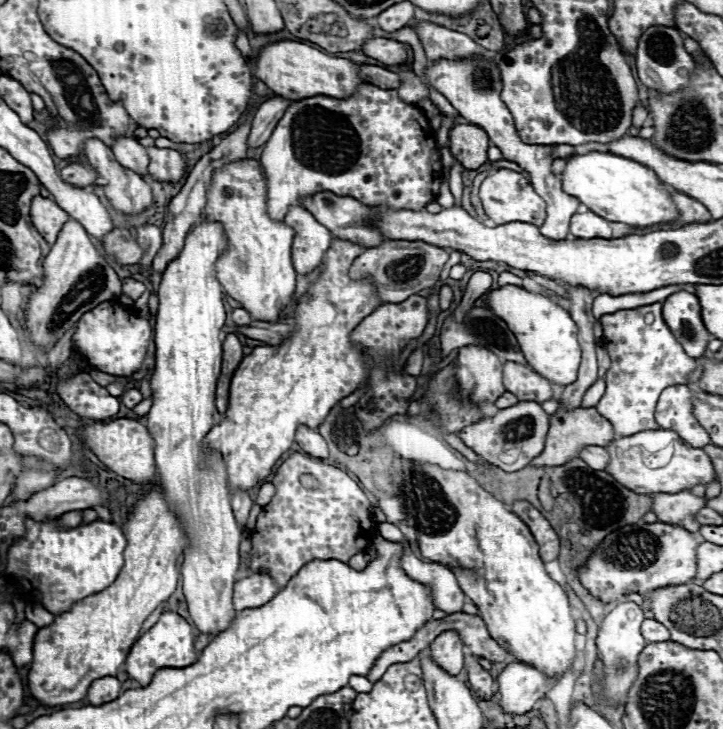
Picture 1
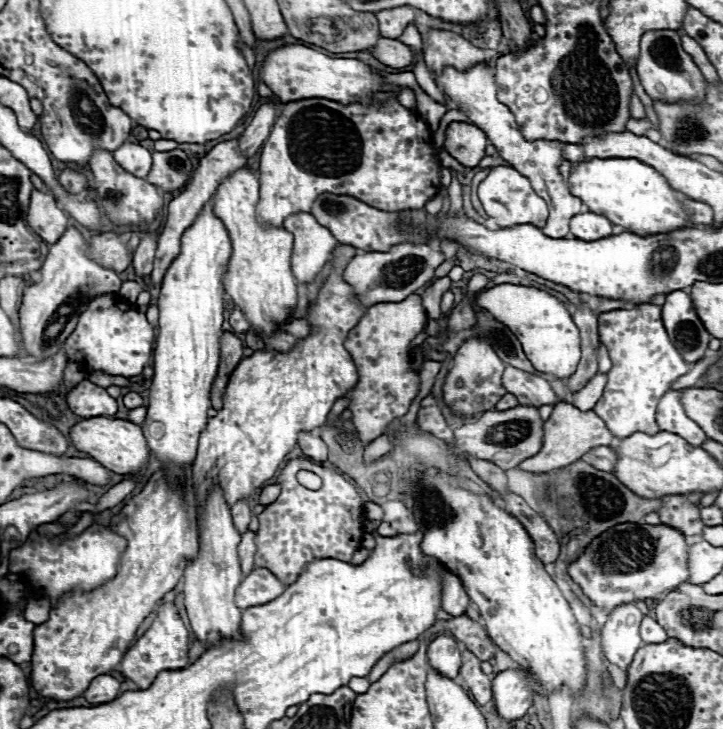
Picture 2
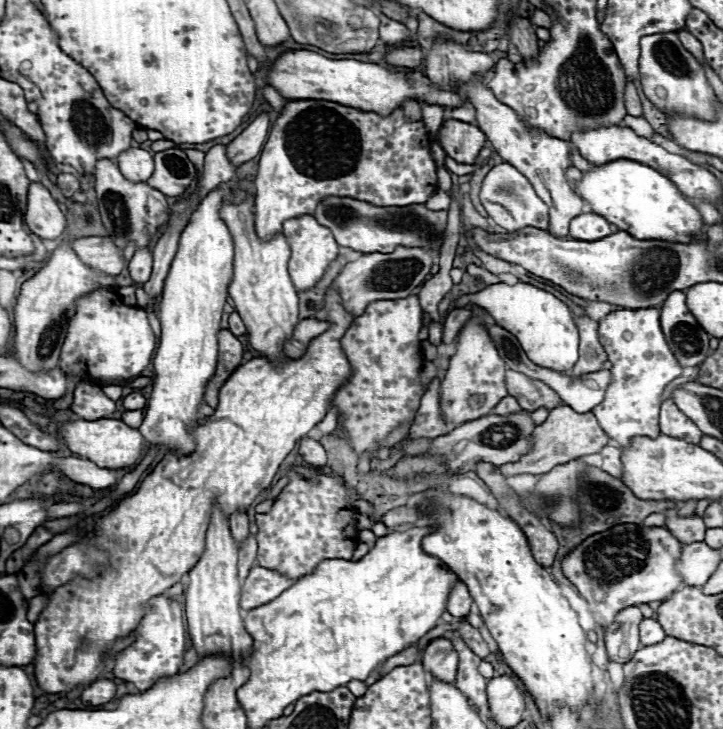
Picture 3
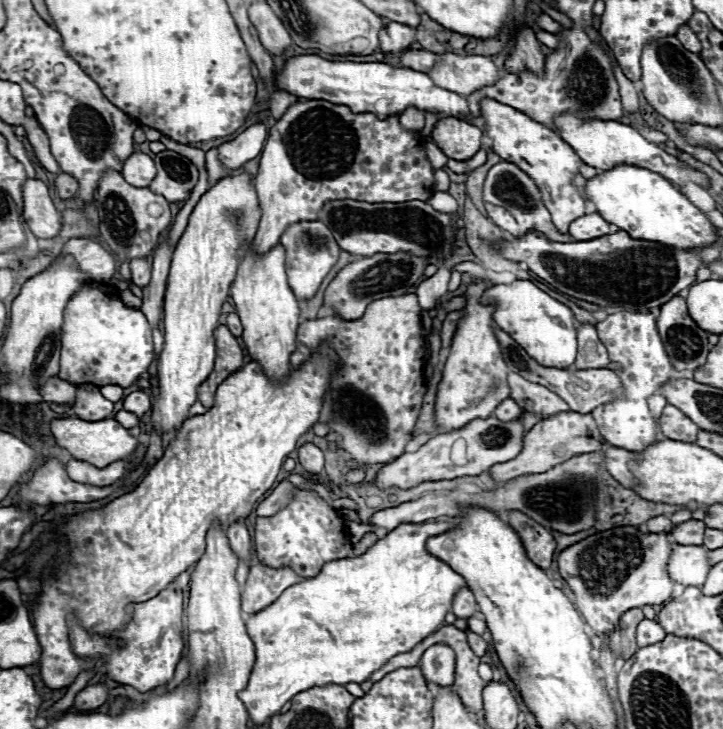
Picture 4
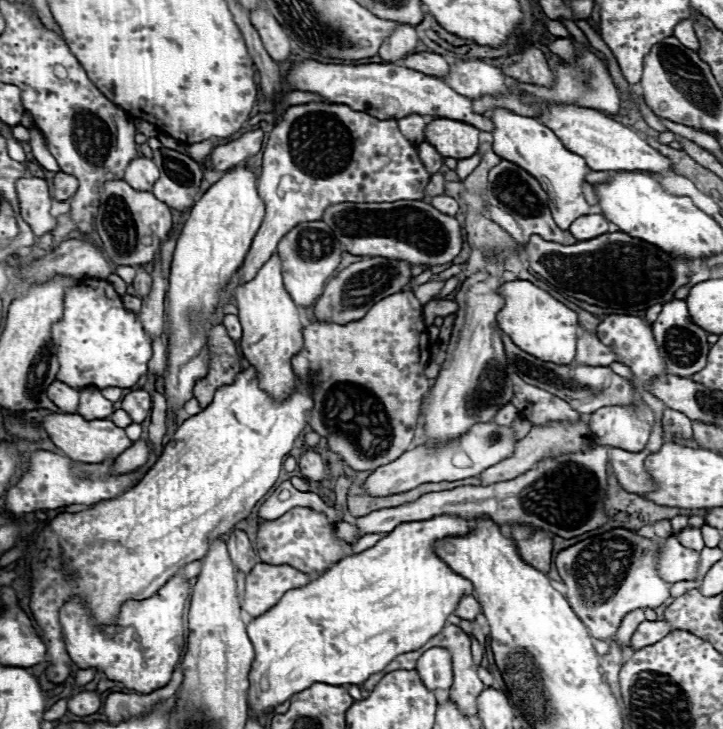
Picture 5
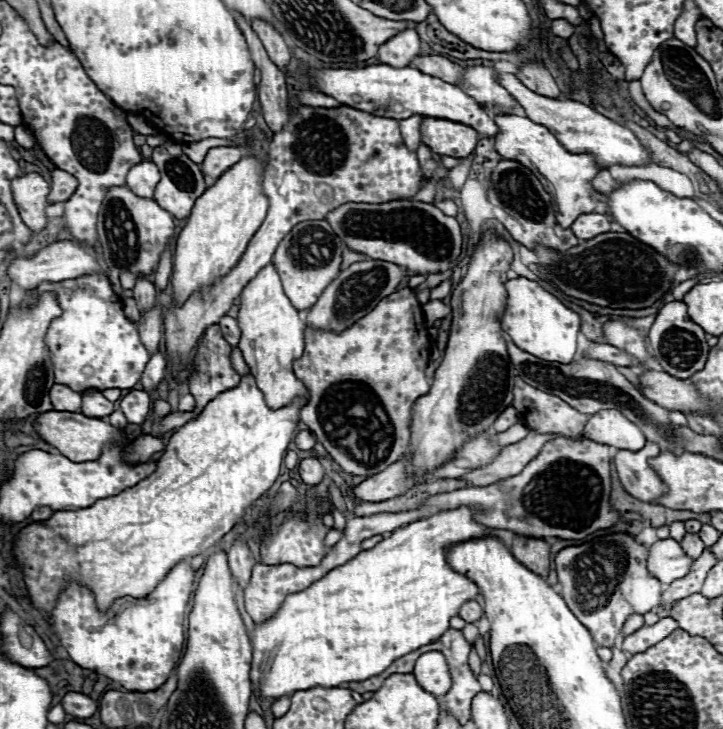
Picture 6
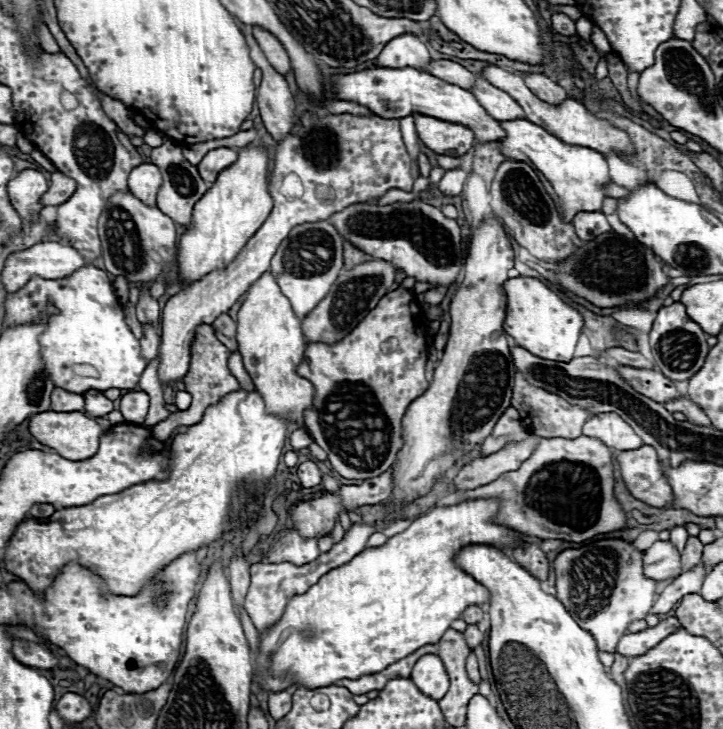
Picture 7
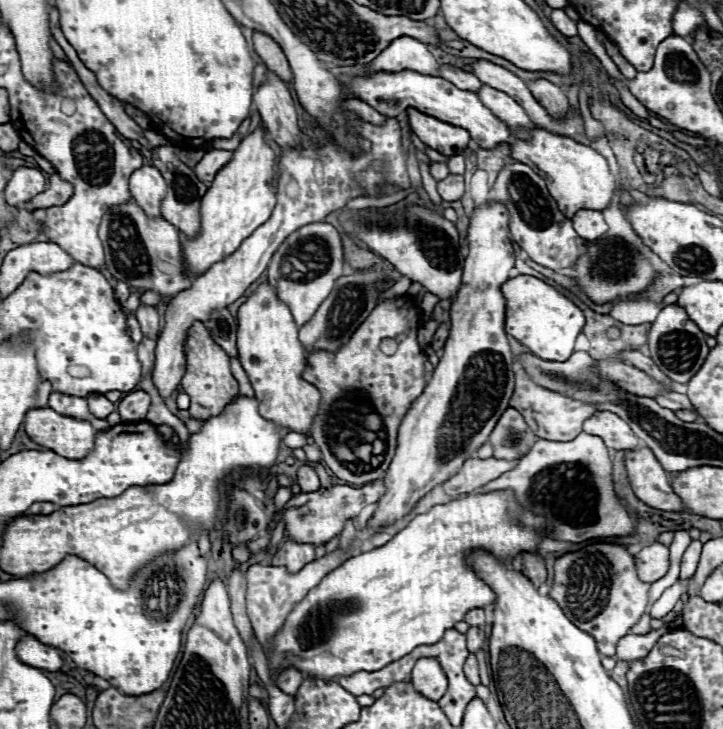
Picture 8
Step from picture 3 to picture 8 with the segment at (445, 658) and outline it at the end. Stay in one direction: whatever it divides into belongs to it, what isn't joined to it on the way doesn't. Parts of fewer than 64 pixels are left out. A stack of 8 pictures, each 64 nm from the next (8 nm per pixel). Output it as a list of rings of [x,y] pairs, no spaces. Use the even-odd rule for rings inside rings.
[[[422,658],[416,662],[412,670],[412,684],[422,696],[430,700],[440,700],[448,688],[446,674],[440,662],[434,658]]]

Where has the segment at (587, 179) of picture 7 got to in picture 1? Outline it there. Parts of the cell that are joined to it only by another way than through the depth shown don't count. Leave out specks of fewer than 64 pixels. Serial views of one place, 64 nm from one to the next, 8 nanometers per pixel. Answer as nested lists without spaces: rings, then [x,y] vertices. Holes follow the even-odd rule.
[[[472,56],[472,58],[462,58],[462,60],[436,60],[436,62],[428,62],[426,70],[424,70],[430,86],[444,94],[448,98],[448,102],[460,112],[462,118],[466,118],[470,124],[480,126],[482,130],[486,130],[486,134],[490,136],[490,140],[502,150],[502,154],[506,156],[506,160],[512,160],[516,164],[520,164],[532,180],[532,186],[536,192],[542,194],[542,198],[546,200],[546,220],[540,226],[540,232],[548,238],[548,240],[564,240],[570,228],[570,218],[572,214],[576,214],[578,210],[578,200],[570,194],[566,194],[562,190],[562,182],[560,176],[552,174],[550,166],[552,166],[552,158],[550,158],[550,146],[532,146],[532,144],[524,144],[514,128],[512,122],[512,114],[508,112],[506,104],[500,98],[502,92],[502,78],[498,72],[498,64],[492,58],[484,58],[484,56]]]

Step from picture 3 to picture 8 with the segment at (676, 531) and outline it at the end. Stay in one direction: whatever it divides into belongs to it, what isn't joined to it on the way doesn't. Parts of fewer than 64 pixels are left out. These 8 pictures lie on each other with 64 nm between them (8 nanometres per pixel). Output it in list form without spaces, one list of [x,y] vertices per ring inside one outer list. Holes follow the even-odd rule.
[[[692,540],[690,546],[686,548],[684,556],[682,556],[682,564],[680,564],[680,580],[690,578],[696,568],[698,568],[698,560],[700,560],[700,550],[702,550],[702,542],[700,540]]]

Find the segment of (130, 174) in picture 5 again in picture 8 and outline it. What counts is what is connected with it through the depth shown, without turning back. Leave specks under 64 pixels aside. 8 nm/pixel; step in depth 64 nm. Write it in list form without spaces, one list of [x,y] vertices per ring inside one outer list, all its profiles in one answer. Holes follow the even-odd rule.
[[[142,166],[130,176],[132,198],[146,210],[150,216],[160,214],[160,202],[166,194],[166,182],[154,166]]]

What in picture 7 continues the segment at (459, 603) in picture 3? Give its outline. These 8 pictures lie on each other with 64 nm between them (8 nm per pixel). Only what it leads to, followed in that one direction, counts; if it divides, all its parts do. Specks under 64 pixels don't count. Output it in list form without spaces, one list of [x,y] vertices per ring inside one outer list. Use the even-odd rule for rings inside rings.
[[[470,606],[466,608],[466,612],[462,612],[462,620],[466,620],[466,624],[478,624],[484,616],[484,610],[480,606]]]

